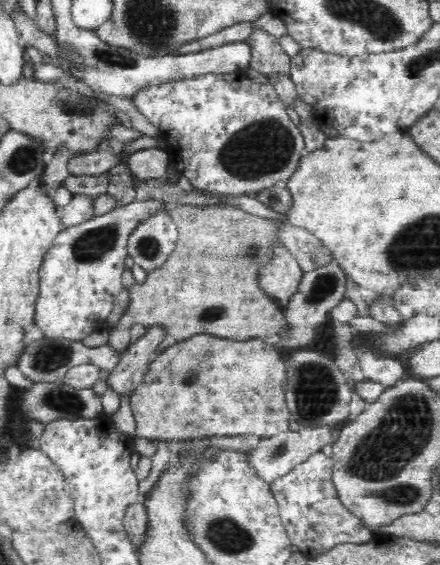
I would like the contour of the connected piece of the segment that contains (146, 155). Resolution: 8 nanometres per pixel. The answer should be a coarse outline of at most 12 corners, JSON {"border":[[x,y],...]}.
{"border":[[145,148],[127,158],[138,180],[162,178],[169,156]]}

